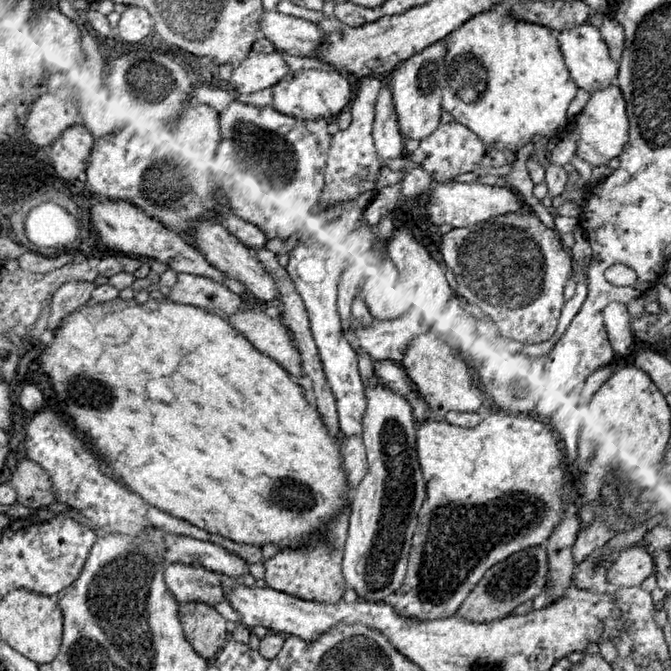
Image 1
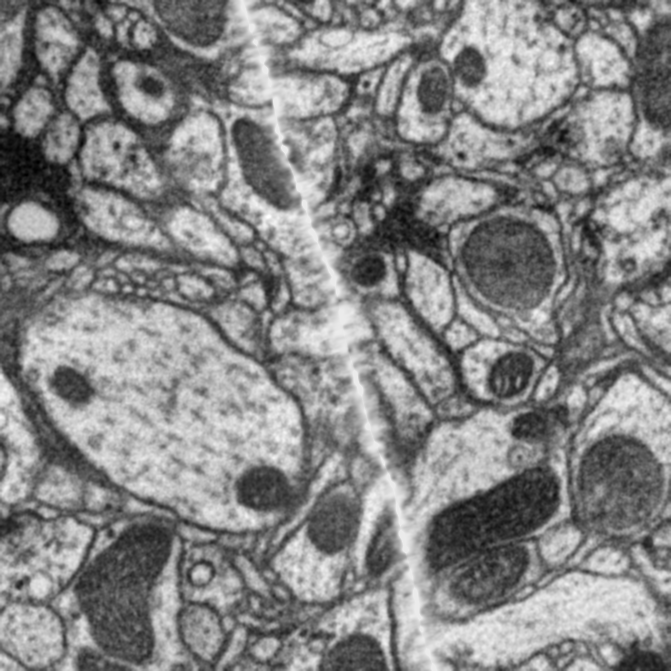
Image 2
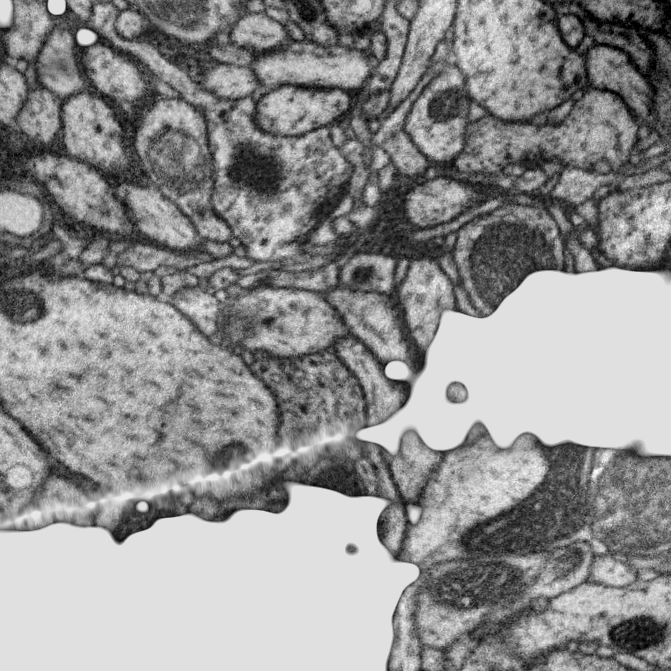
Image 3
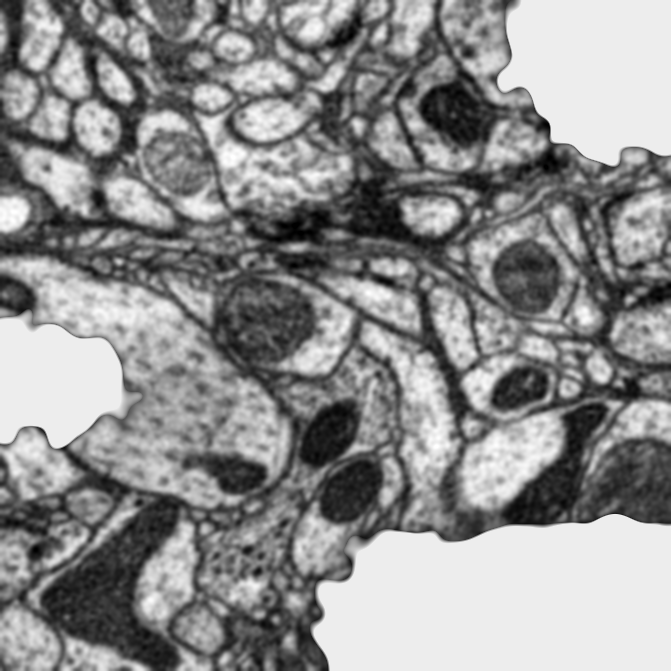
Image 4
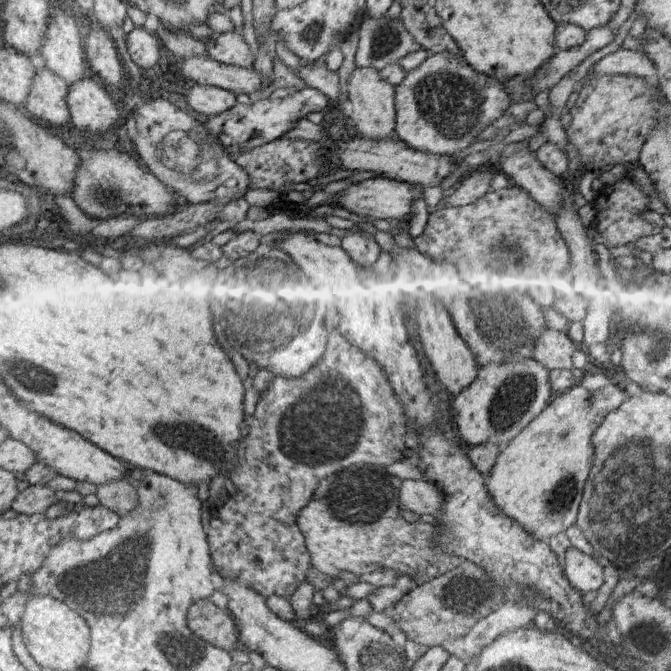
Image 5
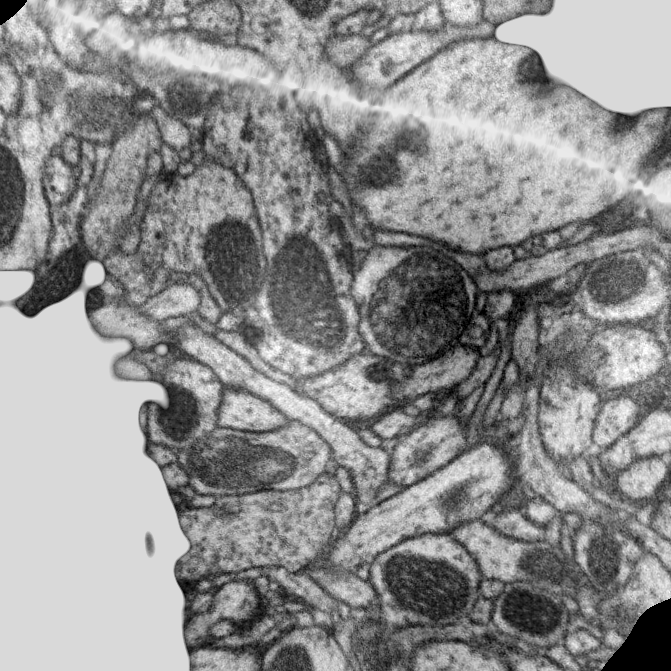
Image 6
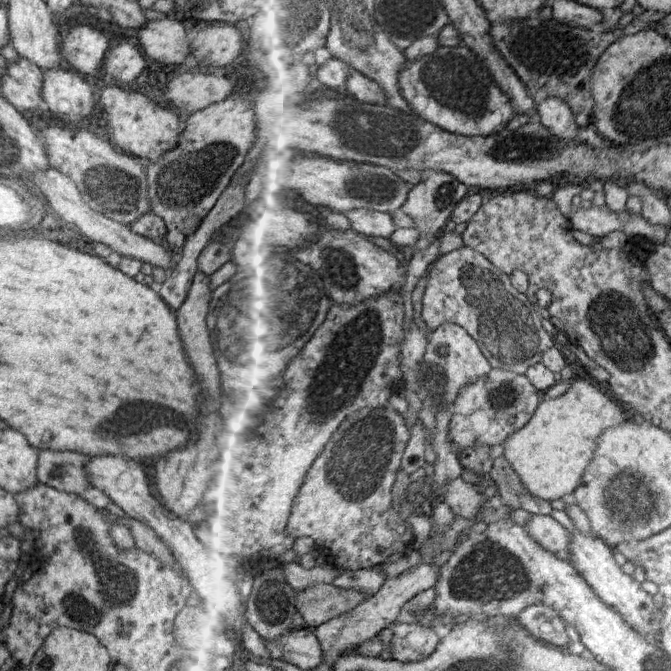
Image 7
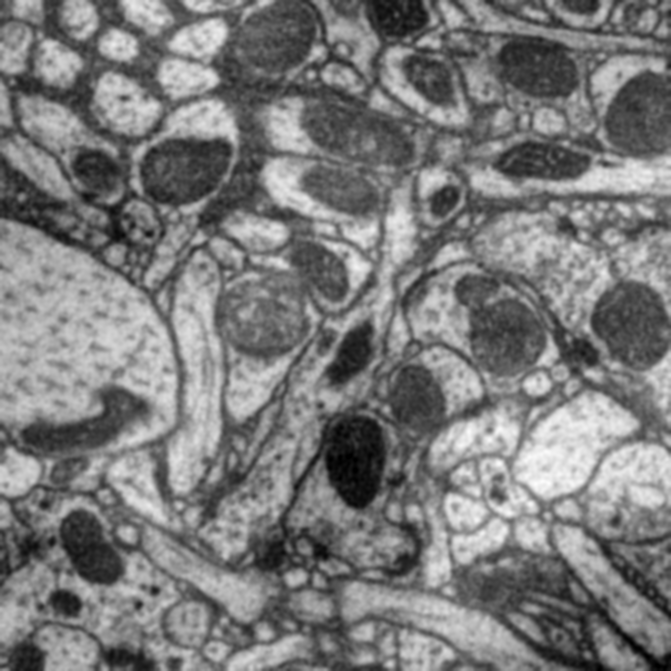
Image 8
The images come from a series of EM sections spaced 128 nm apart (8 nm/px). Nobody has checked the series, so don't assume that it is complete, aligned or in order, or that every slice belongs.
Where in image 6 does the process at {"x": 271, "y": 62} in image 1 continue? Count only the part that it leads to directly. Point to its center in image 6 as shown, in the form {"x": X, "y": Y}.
{"x": 615, "y": 415}

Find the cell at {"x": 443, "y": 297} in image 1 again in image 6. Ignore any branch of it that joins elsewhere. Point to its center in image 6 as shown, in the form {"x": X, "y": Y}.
{"x": 242, "y": 411}

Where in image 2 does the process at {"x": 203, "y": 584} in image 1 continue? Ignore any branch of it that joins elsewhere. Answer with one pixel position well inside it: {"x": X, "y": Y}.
{"x": 228, "y": 593}

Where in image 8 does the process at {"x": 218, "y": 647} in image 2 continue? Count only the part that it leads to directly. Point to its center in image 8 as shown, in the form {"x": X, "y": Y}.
{"x": 188, "y": 624}

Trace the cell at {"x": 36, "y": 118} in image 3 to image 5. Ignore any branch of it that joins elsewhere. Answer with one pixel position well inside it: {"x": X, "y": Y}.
{"x": 48, "y": 101}

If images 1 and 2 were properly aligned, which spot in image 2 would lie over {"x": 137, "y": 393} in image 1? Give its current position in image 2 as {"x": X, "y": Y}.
{"x": 132, "y": 395}

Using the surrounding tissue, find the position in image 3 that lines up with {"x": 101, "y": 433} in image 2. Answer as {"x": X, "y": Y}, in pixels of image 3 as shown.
{"x": 84, "y": 436}

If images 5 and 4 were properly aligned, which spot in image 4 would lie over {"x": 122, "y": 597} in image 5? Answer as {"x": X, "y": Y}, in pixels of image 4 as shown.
{"x": 101, "y": 610}

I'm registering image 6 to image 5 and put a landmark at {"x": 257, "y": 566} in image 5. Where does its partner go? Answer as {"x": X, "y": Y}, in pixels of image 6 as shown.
{"x": 240, "y": 104}

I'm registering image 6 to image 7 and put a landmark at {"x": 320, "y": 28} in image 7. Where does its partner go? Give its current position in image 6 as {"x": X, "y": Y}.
{"x": 583, "y": 548}

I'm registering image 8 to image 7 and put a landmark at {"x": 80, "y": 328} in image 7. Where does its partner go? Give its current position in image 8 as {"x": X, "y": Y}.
{"x": 66, "y": 325}

